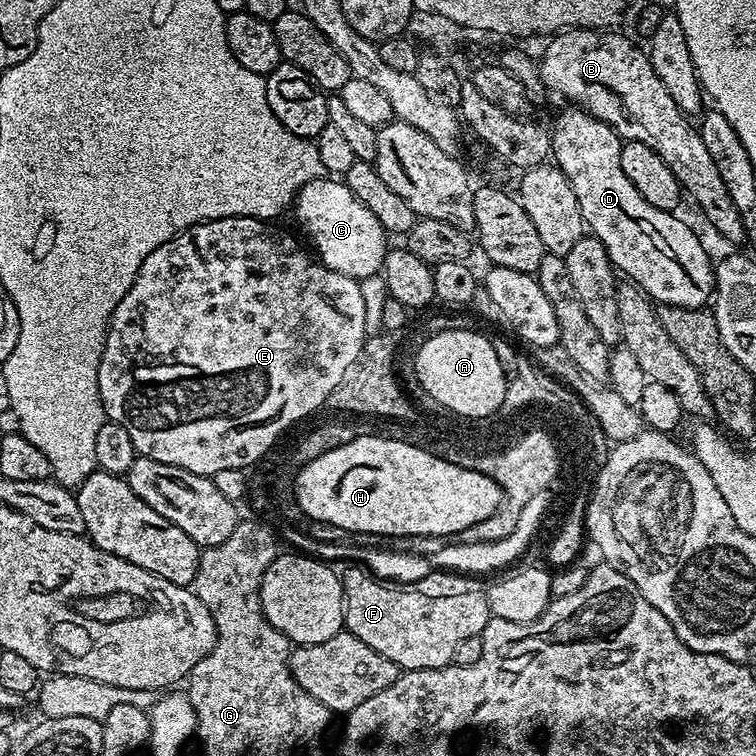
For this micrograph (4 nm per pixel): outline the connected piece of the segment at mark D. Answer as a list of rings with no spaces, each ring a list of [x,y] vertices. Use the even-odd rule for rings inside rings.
[[[564,106],[556,116],[556,125],[551,125],[550,135],[551,159],[574,186],[587,231],[599,238],[613,265],[657,305],[705,307],[716,286],[713,257],[708,257],[695,230],[679,220],[676,212],[650,206],[634,190],[634,182],[622,174],[620,135],[579,106]]]

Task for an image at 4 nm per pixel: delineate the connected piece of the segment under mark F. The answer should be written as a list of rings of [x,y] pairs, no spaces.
[[[355,566],[342,572],[344,586],[344,628],[353,632],[366,646],[378,650],[382,658],[390,658],[402,670],[413,668],[447,668],[452,663],[454,646],[466,638],[474,638],[484,631],[490,618],[485,585],[468,576],[455,576],[452,570],[429,571],[427,576],[409,579],[409,584],[381,582],[371,572]]]

